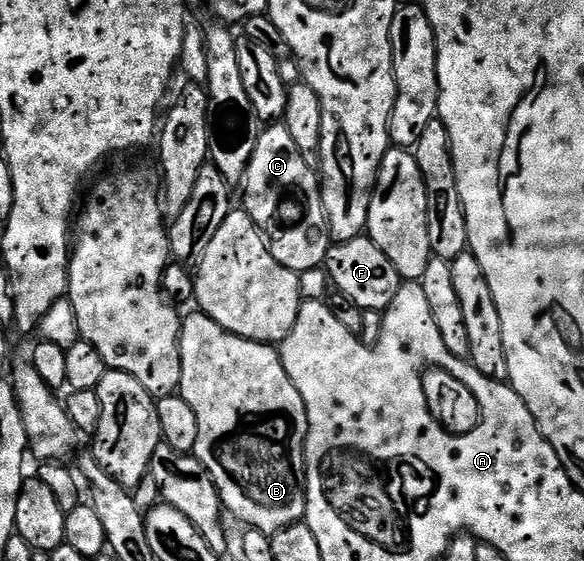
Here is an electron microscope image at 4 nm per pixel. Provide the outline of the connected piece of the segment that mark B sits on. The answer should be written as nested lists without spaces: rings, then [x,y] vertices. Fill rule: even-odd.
[[[196,313],[197,315],[185,315],[181,325],[181,385],[179,394],[185,398],[187,405],[195,412],[199,424],[199,438],[195,440],[196,455],[202,465],[207,469],[211,481],[215,481],[217,492],[221,498],[221,506],[229,511],[241,523],[246,523],[246,528],[263,531],[272,537],[277,531],[285,531],[291,525],[302,522],[305,517],[305,438],[309,422],[307,421],[307,409],[303,405],[303,397],[299,397],[299,389],[287,377],[287,369],[283,369],[280,350],[268,343],[256,343],[250,339],[244,339],[238,335],[222,329],[209,315]]]

